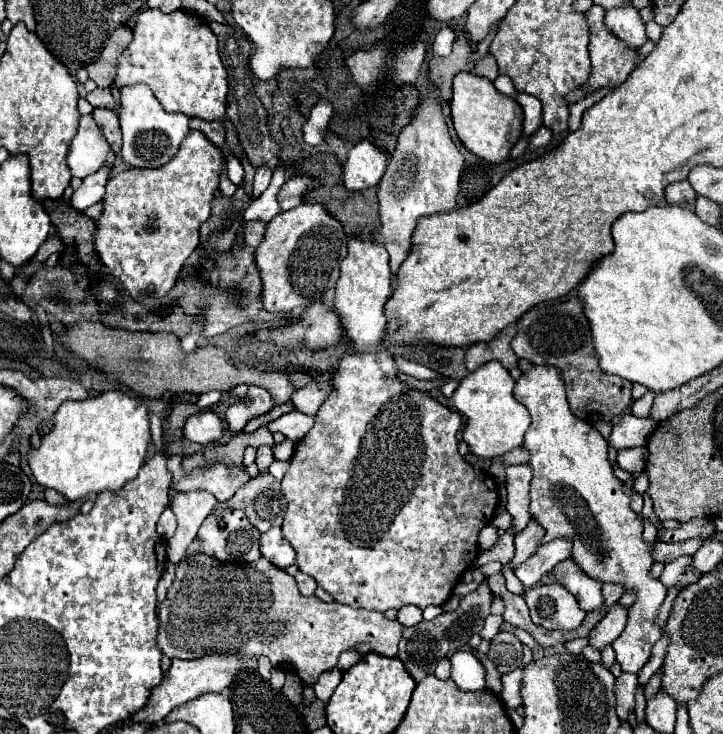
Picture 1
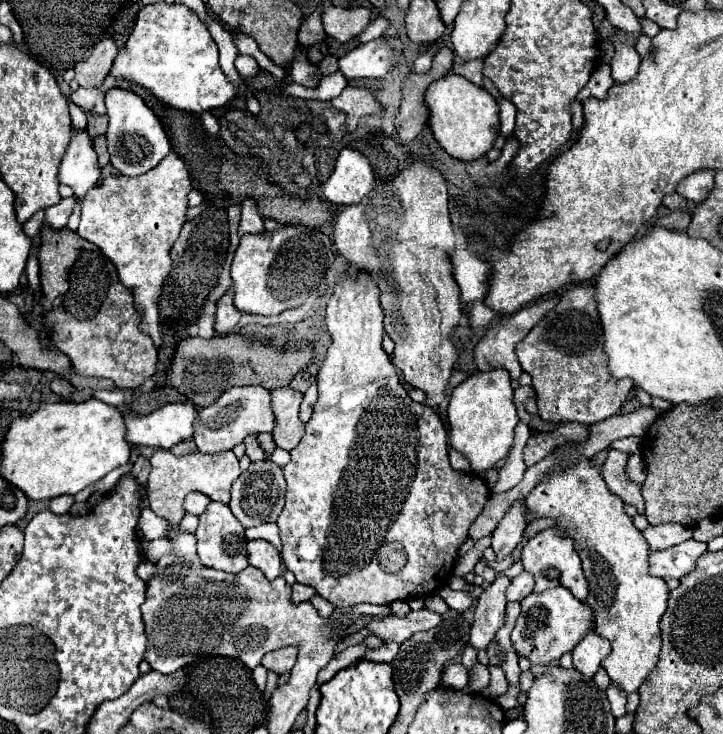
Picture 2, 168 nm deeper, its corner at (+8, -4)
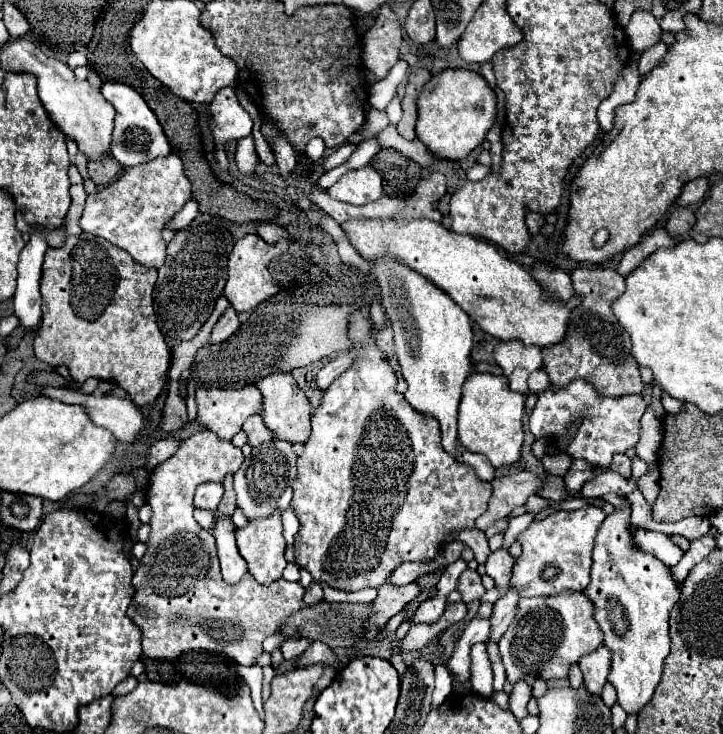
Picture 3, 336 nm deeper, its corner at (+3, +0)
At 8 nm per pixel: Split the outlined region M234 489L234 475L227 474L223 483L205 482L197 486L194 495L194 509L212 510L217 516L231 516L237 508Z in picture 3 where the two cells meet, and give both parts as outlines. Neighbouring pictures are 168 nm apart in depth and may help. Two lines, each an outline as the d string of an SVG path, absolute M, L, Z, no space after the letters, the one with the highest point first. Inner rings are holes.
M227 474L223 480L224 494L221 497L222 500L217 506L217 510L214 513L214 518L217 516L231 516L235 513L237 508L236 494L234 489L234 475Z
M214 481L197 486L194 495L194 509L212 510L215 513L222 500L223 492L223 484Z

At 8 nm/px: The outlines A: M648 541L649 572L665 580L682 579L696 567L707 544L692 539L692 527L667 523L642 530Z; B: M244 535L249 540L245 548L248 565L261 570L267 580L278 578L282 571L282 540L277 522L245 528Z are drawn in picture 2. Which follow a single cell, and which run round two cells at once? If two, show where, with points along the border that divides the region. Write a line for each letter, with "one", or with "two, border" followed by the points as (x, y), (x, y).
A: two, border (691, 539), (688, 538), (664, 548), (649, 549)
B: two, border (249, 541), (252, 538), (265, 538), (278, 552)

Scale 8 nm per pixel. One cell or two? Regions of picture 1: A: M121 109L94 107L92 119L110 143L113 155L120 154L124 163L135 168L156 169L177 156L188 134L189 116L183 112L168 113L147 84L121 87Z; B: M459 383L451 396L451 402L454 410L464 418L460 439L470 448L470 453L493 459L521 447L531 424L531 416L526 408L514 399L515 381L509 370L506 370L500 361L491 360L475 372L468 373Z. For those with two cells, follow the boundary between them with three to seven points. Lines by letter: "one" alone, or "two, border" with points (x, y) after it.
A: two, border (118, 110), (122, 139), (119, 152)
B: one

